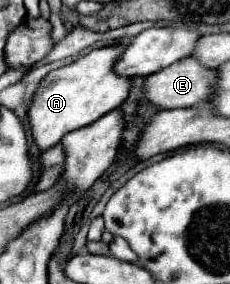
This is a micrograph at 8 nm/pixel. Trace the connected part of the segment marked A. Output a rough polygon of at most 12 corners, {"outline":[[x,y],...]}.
{"outline":[[124,44],[52,70],[28,108],[48,150],[116,110],[130,78],[114,72]]}

